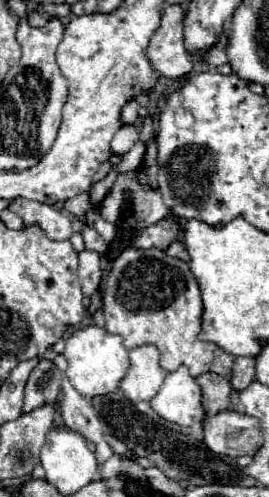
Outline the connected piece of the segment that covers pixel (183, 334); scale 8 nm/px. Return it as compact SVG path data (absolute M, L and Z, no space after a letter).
M127 242L121 254L113 260L107 276L103 314L107 320L105 330L123 336L127 350L143 344L155 344L161 354L161 368L167 372L177 370L181 364L189 368L193 378L209 372L217 346L197 338L201 330L203 302L199 284L187 262L171 258L159 248L139 250Z

